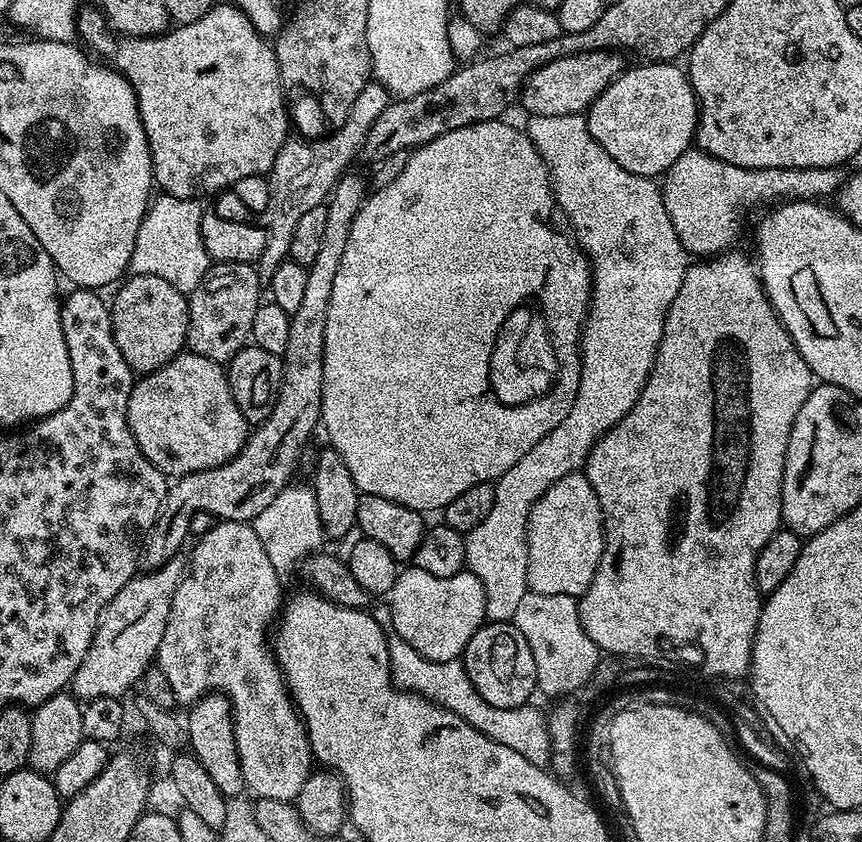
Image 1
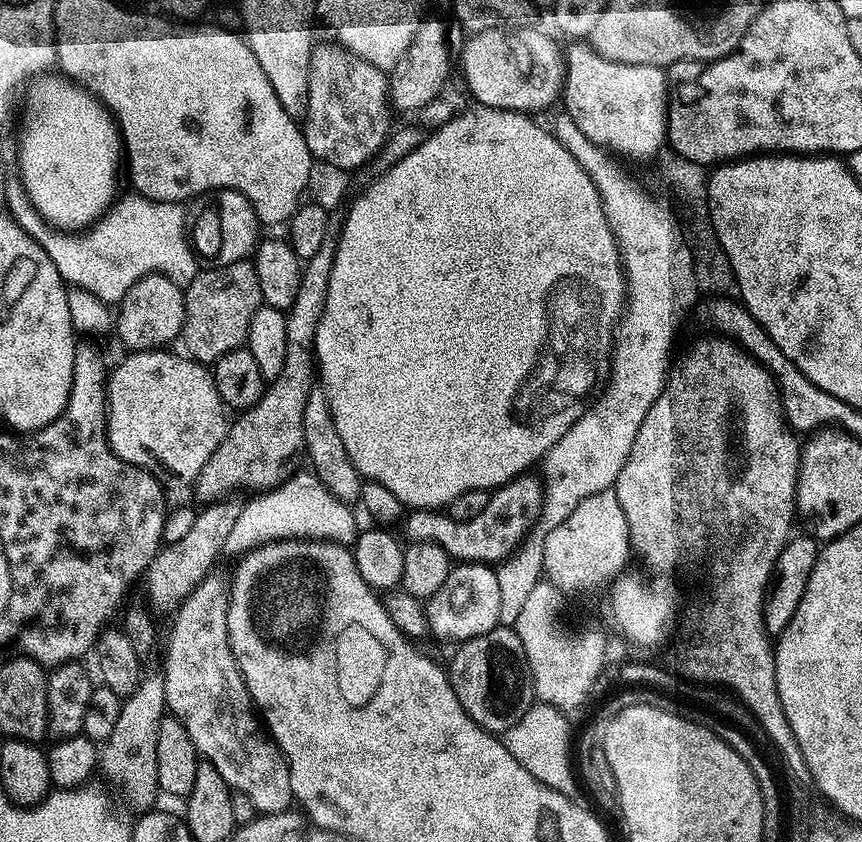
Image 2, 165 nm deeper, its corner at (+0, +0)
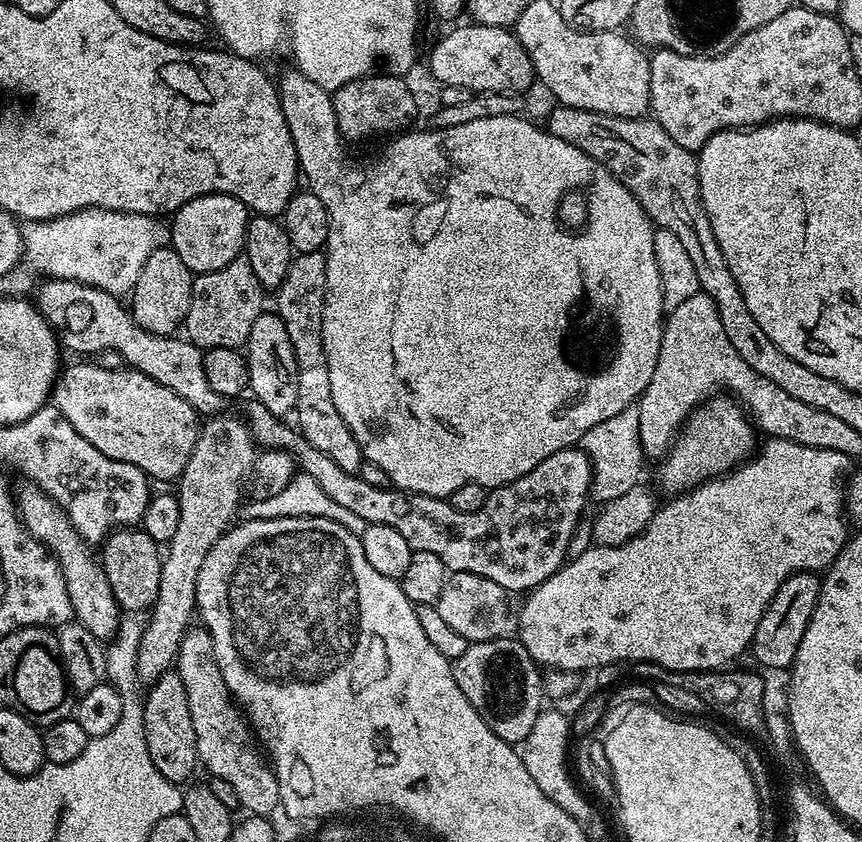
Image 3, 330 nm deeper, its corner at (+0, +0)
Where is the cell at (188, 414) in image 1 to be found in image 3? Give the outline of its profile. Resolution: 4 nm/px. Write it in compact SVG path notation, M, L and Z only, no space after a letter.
M95 362L67 368L57 375L50 400L90 446L98 446L102 454L118 462L138 466L153 481L180 477L202 427L201 417L186 398L135 368L106 370Z

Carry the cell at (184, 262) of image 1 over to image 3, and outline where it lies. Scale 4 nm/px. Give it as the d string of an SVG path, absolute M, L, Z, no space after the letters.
M80 208L53 220L29 220L22 228L22 256L32 270L45 272L43 275L48 278L82 282L118 297L131 293L138 274L142 274L142 266L146 266L146 258L169 244L170 228L163 219L105 208Z

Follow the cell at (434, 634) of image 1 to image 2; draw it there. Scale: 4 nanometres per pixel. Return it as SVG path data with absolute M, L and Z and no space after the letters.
M461 563L453 567L452 573L438 586L438 590L426 601L428 630L440 640L463 642L486 634L500 624L502 606L495 567L486 564Z

